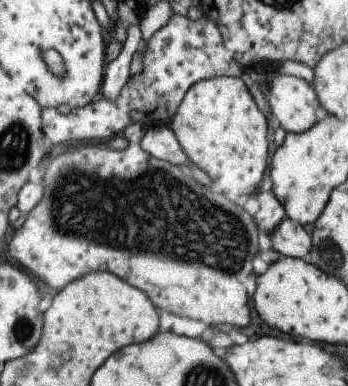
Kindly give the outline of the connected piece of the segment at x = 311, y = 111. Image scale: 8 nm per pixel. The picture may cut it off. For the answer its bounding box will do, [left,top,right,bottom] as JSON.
[264,69,322,133]

